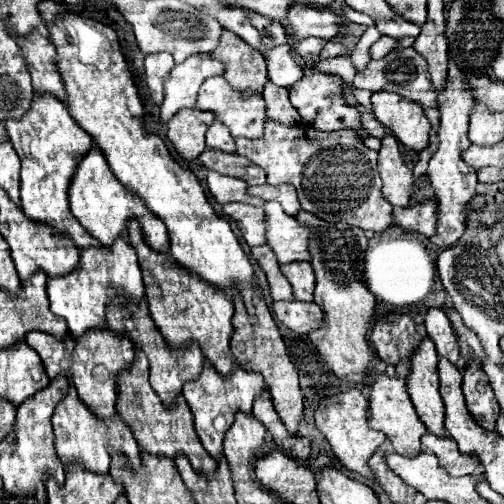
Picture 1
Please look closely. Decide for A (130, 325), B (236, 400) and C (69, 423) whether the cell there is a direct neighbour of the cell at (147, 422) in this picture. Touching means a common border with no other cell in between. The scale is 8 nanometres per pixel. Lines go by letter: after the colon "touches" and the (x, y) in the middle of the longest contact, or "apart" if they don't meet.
A: touches (151, 384)
B: touches (195, 428)
C: touches (130, 430)

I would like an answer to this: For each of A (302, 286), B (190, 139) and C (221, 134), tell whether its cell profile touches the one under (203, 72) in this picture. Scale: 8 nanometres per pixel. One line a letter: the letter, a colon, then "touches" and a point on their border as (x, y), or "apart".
A: apart
B: touches (179, 110)
C: apart

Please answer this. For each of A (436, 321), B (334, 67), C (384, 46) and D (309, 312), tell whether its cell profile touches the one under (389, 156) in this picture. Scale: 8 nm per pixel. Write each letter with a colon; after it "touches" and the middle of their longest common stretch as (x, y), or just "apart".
A: apart
B: apart
C: apart
D: apart

